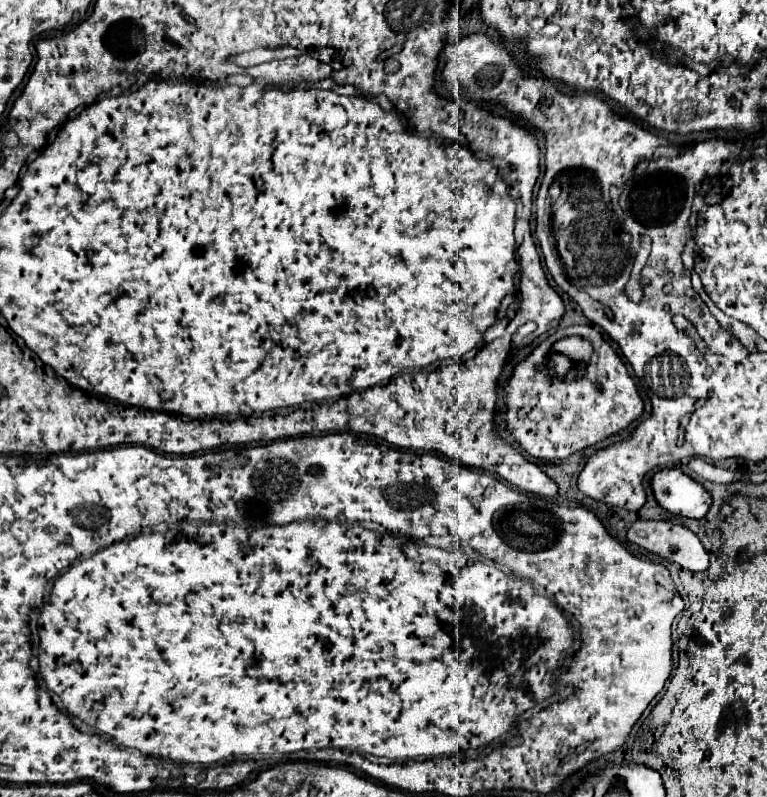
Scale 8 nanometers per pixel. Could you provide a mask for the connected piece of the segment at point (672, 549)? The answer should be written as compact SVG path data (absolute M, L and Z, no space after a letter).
M640 519L628 529L628 541L660 555L666 561L674 561L688 571L708 569L706 549L702 547L700 539L684 525L672 521Z

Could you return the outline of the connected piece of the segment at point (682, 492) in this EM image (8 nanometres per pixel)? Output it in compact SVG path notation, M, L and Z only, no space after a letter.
M662 469L650 481L660 507L674 515L702 519L712 503L710 493L680 469Z

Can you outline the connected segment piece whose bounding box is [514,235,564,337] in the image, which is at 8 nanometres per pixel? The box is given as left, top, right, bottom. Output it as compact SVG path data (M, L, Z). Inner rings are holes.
M524 235L524 241L522 245L518 247L518 257L520 257L520 271L522 271L522 277L520 277L520 303L518 303L518 309L516 309L516 315L514 319L518 319L518 323L526 323L528 319L538 323L534 335L542 335L554 327L558 327L560 323L560 317L564 315L564 301L562 297L550 287L548 279L546 279L546 273L542 269L542 263L540 263L540 257L538 257L538 251L536 251L536 245L532 241L530 235Z

